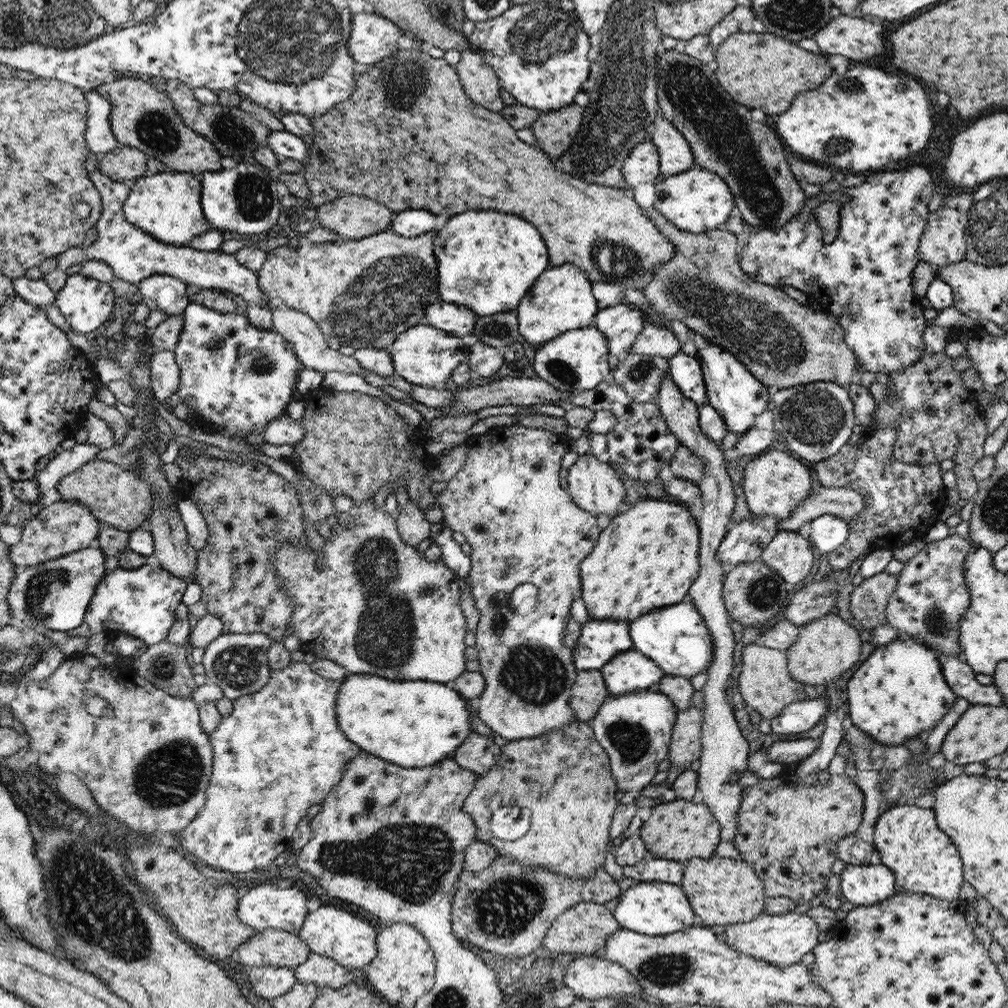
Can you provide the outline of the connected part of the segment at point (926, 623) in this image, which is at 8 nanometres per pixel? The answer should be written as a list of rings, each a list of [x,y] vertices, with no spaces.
[[[954,533],[953,535],[948,535],[944,539],[925,542],[925,547],[921,549],[912,559],[904,562],[904,569],[897,574],[898,584],[896,590],[892,593],[892,596],[889,598],[889,603],[887,604],[885,610],[885,616],[887,618],[887,623],[898,630],[901,638],[914,638],[920,640],[921,643],[924,643],[930,649],[932,649],[937,654],[944,654],[944,656],[954,656],[954,658],[962,658],[962,651],[960,651],[960,645],[958,645],[958,624],[964,618],[965,610],[970,606],[970,595],[965,583],[965,578],[963,575],[963,568],[965,565],[966,555],[971,552],[970,543],[964,539],[962,536]]]

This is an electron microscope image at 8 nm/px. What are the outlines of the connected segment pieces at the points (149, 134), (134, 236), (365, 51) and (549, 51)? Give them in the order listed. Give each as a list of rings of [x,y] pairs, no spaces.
[[[120,78],[101,84],[96,91],[112,105],[110,128],[120,145],[138,148],[146,155],[160,160],[170,171],[201,175],[223,170],[222,154],[217,146],[183,123],[162,86],[153,87],[148,78]]]
[[[96,171],[90,175],[93,178],[93,183],[96,185],[98,192],[101,193],[102,212],[101,219],[98,219],[96,226],[96,238],[86,249],[80,249],[79,245],[70,247],[66,252],[62,252],[58,257],[57,269],[60,272],[66,272],[66,269],[73,264],[84,264],[89,260],[99,260],[105,262],[112,268],[115,279],[119,279],[130,284],[138,285],[142,280],[153,275],[167,275],[178,278],[187,286],[196,286],[200,289],[222,289],[229,290],[232,294],[242,296],[247,304],[259,304],[259,306],[266,306],[270,309],[269,298],[259,288],[258,273],[254,273],[249,268],[246,268],[242,263],[237,261],[233,254],[226,254],[216,251],[198,251],[189,245],[174,246],[173,244],[166,244],[156,240],[151,234],[140,230],[137,226],[130,224],[126,220],[123,212],[124,202],[130,192],[130,183],[116,181],[105,176],[103,173]]]
[[[374,13],[354,14],[351,39],[349,40],[349,52],[358,64],[378,64],[399,51],[398,38],[402,36],[403,29],[388,17]]]
[[[536,1],[528,4],[516,4],[496,18],[475,23],[473,33],[467,36],[470,50],[483,56],[501,79],[504,90],[508,91],[518,103],[538,109],[540,112],[561,110],[574,102],[574,96],[580,92],[582,84],[588,80],[590,72],[589,33],[582,32],[581,20],[575,11],[566,11],[558,2]]]

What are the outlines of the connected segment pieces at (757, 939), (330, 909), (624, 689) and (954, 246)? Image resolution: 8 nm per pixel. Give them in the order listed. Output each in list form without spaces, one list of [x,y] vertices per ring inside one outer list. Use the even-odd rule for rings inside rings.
[[[793,911],[780,915],[762,913],[762,916],[757,916],[750,922],[725,925],[724,930],[726,944],[731,948],[746,956],[765,960],[778,968],[786,968],[800,962],[804,954],[808,954],[817,946],[820,934],[818,924],[811,916]]]
[[[317,904],[314,912],[310,912],[310,915],[306,916],[305,922],[301,926],[301,930],[297,932],[297,935],[308,944],[309,950],[312,953],[327,956],[338,964],[346,967],[349,966],[352,969],[361,969],[365,964],[370,964],[377,956],[376,930],[370,924],[354,918],[346,910],[338,910],[334,906],[322,906],[322,908],[319,908]]]
[[[625,651],[600,668],[610,695],[655,689],[666,674],[649,657]]]
[[[945,204],[929,214],[918,245],[919,260],[935,269],[964,260],[969,222],[970,212],[959,212]]]

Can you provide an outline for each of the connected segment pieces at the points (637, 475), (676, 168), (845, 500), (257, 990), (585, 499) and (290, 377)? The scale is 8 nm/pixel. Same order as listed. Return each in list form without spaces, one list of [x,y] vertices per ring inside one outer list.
[[[608,379],[593,389],[569,393],[568,400],[561,400],[556,405],[561,406],[566,411],[575,406],[583,406],[594,412],[612,411],[614,418],[616,418],[616,426],[608,434],[605,434],[610,462],[618,464],[622,468],[622,473],[624,472],[626,476],[636,480],[647,480],[648,482],[654,480],[658,476],[658,472],[662,470],[662,466],[674,459],[675,452],[682,444],[682,440],[669,426],[666,426],[656,402],[634,401],[619,384],[613,381],[609,382]]]
[[[665,118],[656,123],[656,131],[652,134],[652,142],[661,154],[661,170],[665,178],[690,170],[696,165],[693,150],[682,133]]]
[[[823,486],[815,488],[812,496],[803,500],[790,518],[781,520],[778,528],[798,531],[807,521],[818,518],[821,514],[833,514],[845,520],[856,520],[865,509],[865,500],[860,493],[850,488]]]
[[[260,966],[248,970],[252,992],[268,1004],[291,990],[297,983],[296,972],[285,966]]]
[[[591,452],[579,455],[579,459],[569,468],[567,480],[567,491],[582,509],[596,517],[599,514],[612,517],[618,514],[626,488],[610,462],[598,461]]]
[[[194,300],[188,303],[181,315],[184,326],[178,344],[173,349],[181,369],[181,388],[178,388],[178,396],[182,402],[199,412],[204,422],[226,428],[224,436],[248,443],[244,434],[262,434],[266,424],[287,413],[286,406],[292,401],[292,394],[296,393],[296,376],[298,370],[304,369],[304,366],[294,354],[292,343],[271,328],[257,328],[246,314],[218,312],[206,308],[206,305],[196,304]]]

